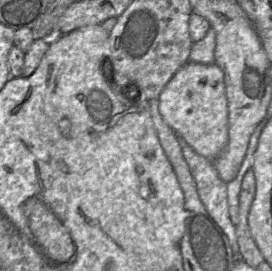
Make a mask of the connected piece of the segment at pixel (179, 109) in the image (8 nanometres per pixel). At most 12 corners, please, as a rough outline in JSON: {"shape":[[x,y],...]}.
{"shape":[[187,62],[159,95],[181,140],[213,161],[228,143],[224,73]]}

